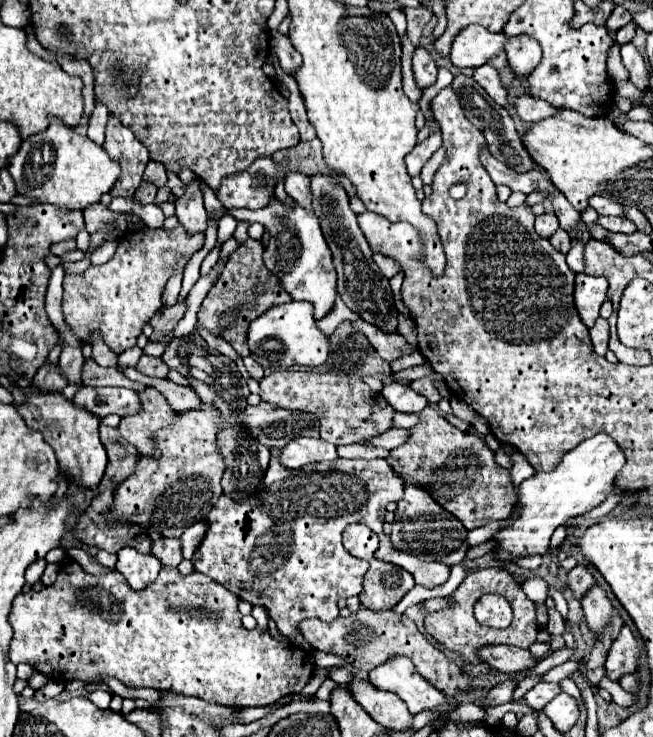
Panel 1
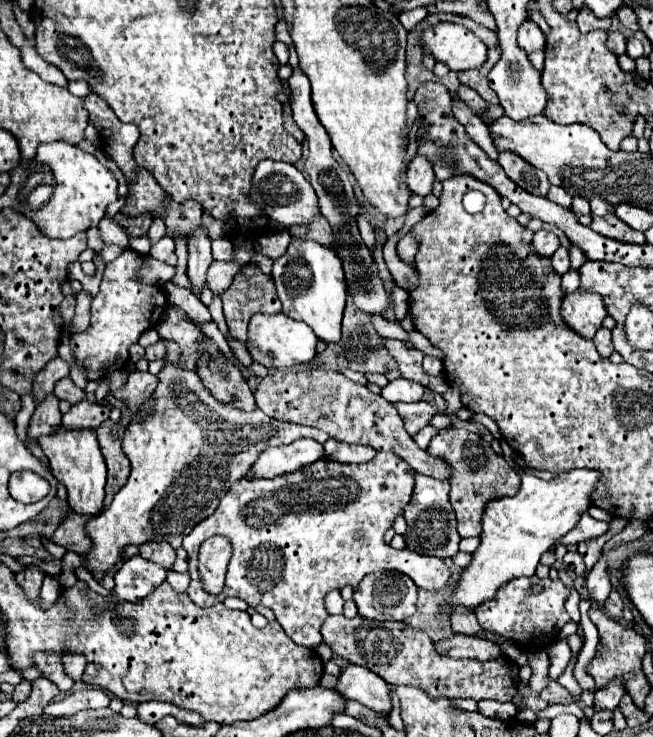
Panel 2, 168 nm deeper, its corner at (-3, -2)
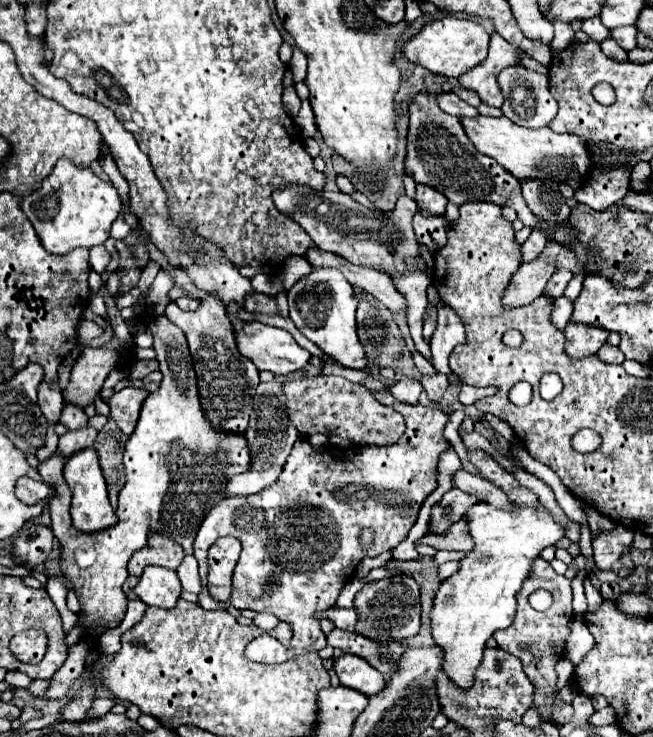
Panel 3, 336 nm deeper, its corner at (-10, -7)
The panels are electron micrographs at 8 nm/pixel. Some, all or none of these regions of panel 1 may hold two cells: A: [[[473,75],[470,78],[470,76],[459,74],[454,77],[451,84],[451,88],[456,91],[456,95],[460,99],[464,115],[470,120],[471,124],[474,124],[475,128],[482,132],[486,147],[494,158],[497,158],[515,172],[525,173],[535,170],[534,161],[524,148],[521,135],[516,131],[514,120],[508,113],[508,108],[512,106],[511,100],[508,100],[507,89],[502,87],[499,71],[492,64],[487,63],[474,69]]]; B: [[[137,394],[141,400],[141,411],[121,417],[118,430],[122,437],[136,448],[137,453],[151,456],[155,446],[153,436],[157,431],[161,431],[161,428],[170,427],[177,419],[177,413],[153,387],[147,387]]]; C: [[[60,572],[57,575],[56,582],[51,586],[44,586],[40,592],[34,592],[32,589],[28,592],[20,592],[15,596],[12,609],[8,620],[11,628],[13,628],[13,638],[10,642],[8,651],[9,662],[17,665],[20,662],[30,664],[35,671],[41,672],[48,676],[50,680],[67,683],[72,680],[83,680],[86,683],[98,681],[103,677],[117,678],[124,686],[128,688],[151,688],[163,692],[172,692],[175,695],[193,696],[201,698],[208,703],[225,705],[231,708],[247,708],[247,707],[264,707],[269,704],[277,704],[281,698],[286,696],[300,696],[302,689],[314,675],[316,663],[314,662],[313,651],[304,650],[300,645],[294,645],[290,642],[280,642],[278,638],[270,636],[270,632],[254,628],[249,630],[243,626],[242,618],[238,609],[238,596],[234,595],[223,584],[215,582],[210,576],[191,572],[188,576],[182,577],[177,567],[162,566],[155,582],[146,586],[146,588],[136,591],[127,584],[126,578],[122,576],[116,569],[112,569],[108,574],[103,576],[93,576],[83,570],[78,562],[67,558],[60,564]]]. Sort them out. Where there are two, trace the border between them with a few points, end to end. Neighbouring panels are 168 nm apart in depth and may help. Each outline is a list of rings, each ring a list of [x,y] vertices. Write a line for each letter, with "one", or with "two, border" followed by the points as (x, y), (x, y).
A: two, border (471, 77), (491, 99), (507, 109)
B: one
C: one

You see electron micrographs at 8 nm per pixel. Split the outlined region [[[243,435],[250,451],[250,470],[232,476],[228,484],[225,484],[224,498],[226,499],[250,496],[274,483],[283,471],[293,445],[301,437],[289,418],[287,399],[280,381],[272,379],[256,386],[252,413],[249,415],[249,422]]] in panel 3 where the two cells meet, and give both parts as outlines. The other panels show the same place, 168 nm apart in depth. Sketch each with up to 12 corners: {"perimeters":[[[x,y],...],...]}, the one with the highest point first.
{"perimeters":[[[280,381],[256,386],[250,469],[285,467],[301,435]],[[283,468],[250,469],[225,484],[224,498],[250,496],[274,483]]]}

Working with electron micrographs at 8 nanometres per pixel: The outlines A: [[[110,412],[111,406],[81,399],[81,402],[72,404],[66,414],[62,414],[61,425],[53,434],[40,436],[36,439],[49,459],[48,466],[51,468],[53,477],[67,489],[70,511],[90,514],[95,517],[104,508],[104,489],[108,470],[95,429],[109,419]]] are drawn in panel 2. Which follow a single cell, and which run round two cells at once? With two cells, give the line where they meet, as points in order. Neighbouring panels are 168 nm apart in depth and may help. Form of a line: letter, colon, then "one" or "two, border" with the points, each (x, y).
A: two, border (61, 425), (68, 429), (90, 428), (94, 430)

